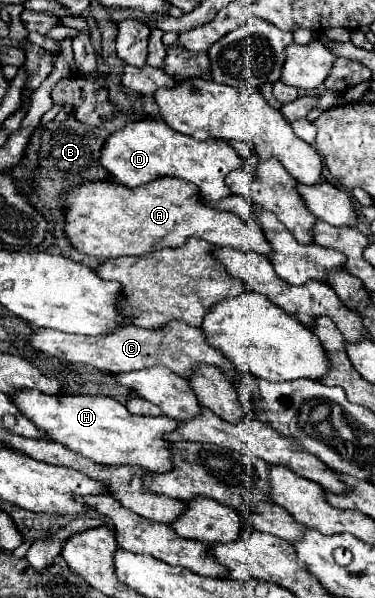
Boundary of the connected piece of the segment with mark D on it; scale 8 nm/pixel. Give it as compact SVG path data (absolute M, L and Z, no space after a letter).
M142 118L142 120L128 122L122 130L116 130L104 140L102 150L100 150L100 164L110 172L110 176L116 182L128 188L142 186L160 176L174 176L174 178L182 178L194 184L200 196L212 202L218 198L226 198L230 194L230 190L226 190L224 176L230 170L242 168L242 166L244 170L254 172L256 158L252 156L252 158L242 160L236 154L236 150L220 138L196 140L196 138L190 138L188 134L176 132L164 120Z

